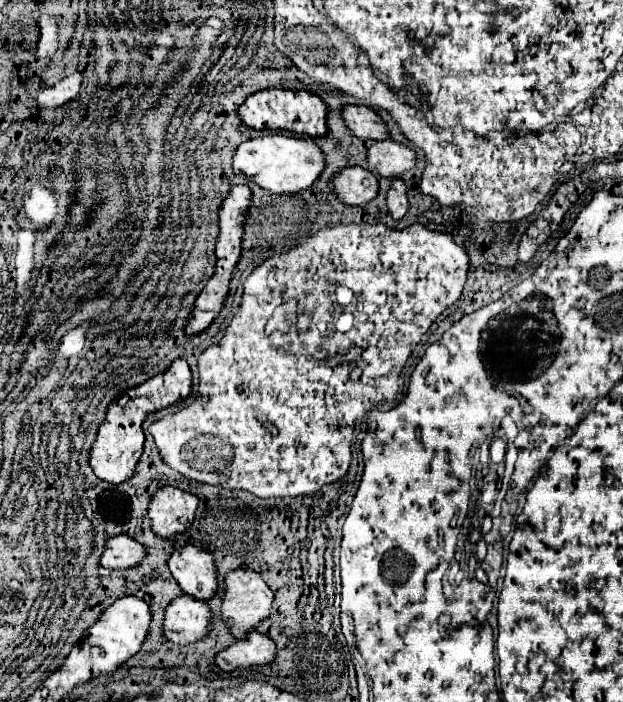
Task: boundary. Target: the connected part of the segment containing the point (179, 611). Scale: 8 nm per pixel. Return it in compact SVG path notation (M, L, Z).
M187 593L175 597L165 609L163 635L177 645L193 643L207 633L209 627L209 607L205 601L189 597Z

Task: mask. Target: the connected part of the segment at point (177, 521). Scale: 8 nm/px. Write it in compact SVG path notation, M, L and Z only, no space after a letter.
M163 487L151 495L151 505L147 517L151 521L151 529L159 537L175 537L191 527L195 519L199 499L177 487Z

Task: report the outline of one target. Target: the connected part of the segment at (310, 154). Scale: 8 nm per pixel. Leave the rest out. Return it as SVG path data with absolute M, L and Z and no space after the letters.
M281 133L243 141L231 157L231 167L235 175L245 175L255 185L271 193L297 193L311 187L311 183L323 171L323 165L323 153L315 143L297 137L285 137Z

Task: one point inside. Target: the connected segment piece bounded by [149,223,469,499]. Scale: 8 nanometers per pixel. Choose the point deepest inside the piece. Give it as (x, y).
(285, 438)

